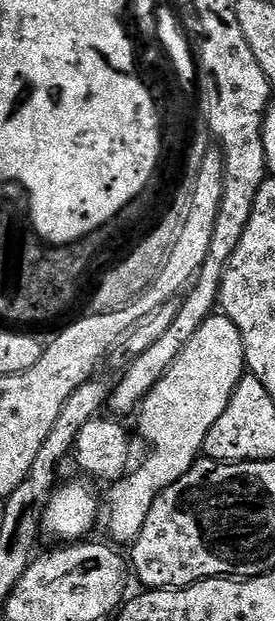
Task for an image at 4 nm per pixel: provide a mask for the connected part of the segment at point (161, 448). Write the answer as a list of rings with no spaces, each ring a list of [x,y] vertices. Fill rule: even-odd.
[[[222,312],[212,314],[205,320],[205,324],[201,324],[201,328],[197,328],[197,332],[193,332],[193,340],[189,340],[185,348],[181,348],[177,360],[173,360],[165,376],[161,376],[158,384],[148,392],[143,403],[139,405],[137,411],[139,434],[151,445],[151,451],[139,467],[136,465],[108,489],[111,491],[108,492],[107,498],[105,494],[105,518],[107,514],[107,530],[111,533],[112,543],[134,542],[145,524],[145,516],[149,516],[149,508],[153,508],[153,500],[157,500],[157,496],[165,492],[165,488],[181,480],[181,476],[185,476],[185,472],[189,472],[192,464],[203,454],[205,436],[209,436],[209,428],[213,428],[213,424],[221,420],[221,412],[229,408],[229,400],[237,384],[245,376],[246,370],[245,348],[237,324],[233,324],[233,320],[229,320]]]

